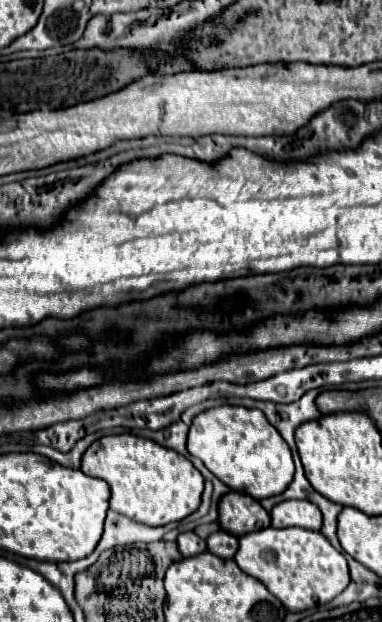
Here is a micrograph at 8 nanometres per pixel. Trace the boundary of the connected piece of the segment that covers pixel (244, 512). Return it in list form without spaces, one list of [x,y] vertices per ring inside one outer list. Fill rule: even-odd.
[[[229,491],[219,501],[219,525],[223,531],[241,537],[269,527],[269,513],[261,503],[245,493]]]

